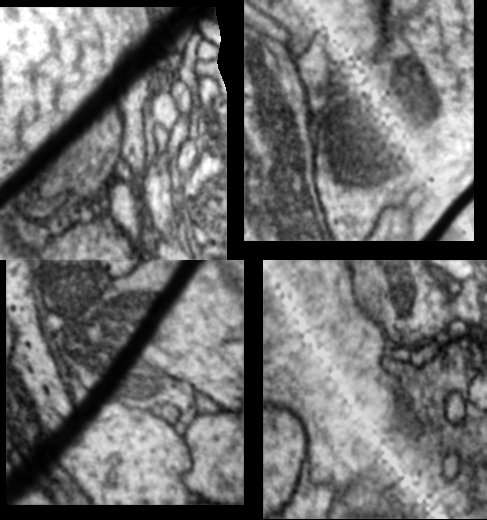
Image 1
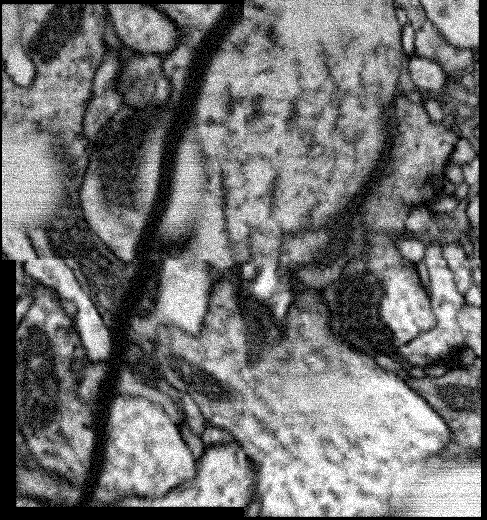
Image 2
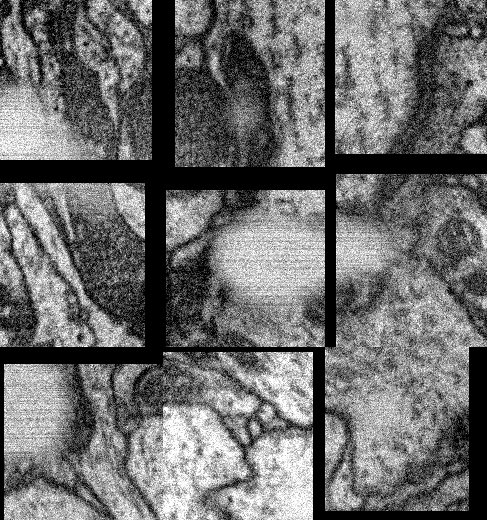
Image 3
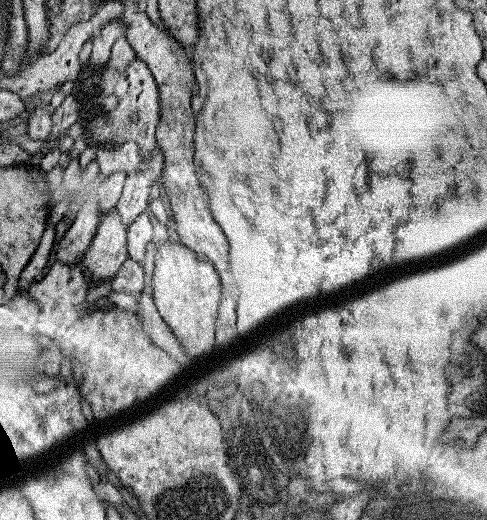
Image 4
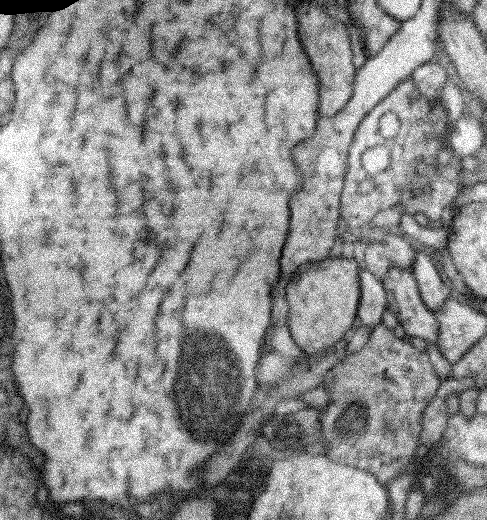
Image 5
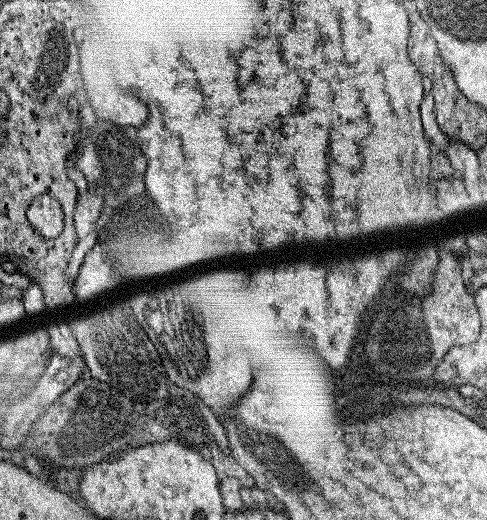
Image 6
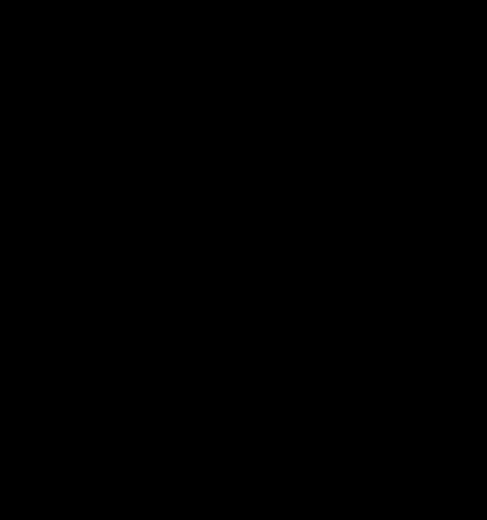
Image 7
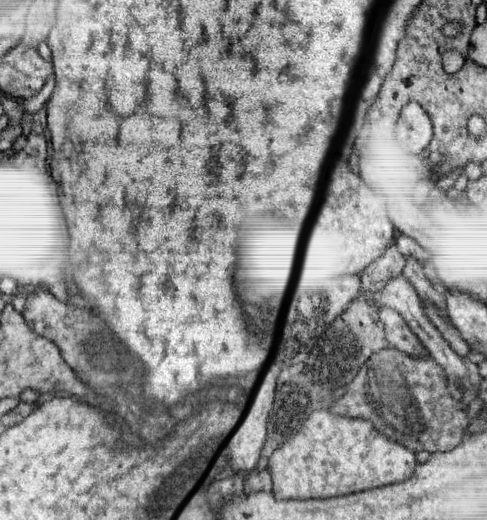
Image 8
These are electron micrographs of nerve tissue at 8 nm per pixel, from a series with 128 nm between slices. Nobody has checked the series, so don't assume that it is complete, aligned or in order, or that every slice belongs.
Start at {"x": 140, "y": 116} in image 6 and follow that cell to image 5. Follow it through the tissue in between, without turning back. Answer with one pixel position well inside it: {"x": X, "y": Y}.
{"x": 329, "y": 47}

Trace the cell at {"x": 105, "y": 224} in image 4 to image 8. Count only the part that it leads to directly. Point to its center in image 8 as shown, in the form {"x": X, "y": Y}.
{"x": 479, "y": 329}

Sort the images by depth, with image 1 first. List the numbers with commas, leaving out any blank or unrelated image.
1, 3, 2, 6, 8, 5, 4

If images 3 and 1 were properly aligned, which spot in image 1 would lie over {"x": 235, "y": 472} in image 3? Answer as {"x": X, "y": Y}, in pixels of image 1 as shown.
{"x": 169, "y": 451}

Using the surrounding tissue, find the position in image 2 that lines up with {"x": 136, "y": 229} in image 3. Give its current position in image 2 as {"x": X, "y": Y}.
{"x": 122, "y": 249}

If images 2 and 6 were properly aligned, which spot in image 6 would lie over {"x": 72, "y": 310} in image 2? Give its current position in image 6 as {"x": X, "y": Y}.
{"x": 61, "y": 359}

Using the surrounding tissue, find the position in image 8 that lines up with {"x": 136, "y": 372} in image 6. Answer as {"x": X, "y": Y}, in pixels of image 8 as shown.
{"x": 338, "y": 353}

